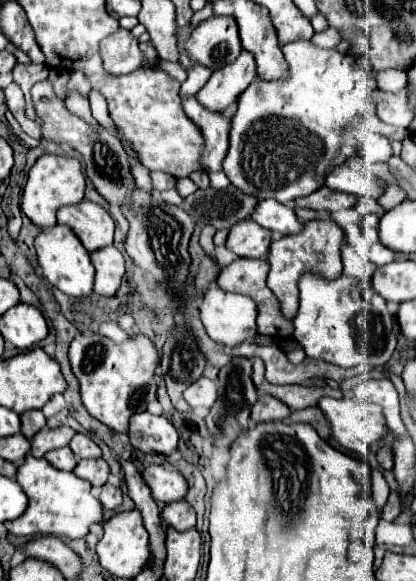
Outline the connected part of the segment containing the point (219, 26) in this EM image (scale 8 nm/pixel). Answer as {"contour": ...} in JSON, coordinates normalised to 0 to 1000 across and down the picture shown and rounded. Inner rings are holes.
{"contour":[[[502,29],[469,46],[445,84],[464,102],[507,122],[555,112],[584,88],[570,40],[550,29]]]}

